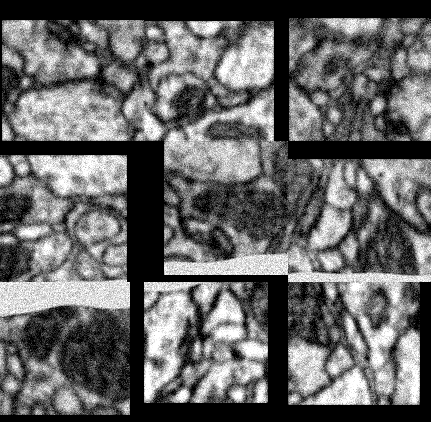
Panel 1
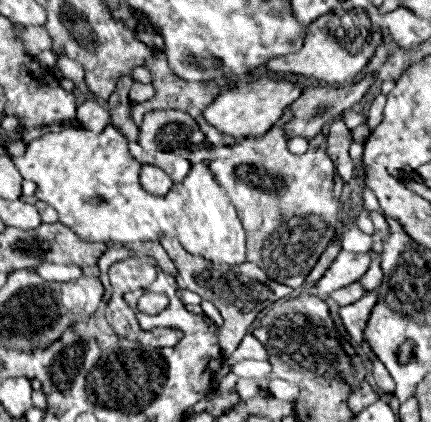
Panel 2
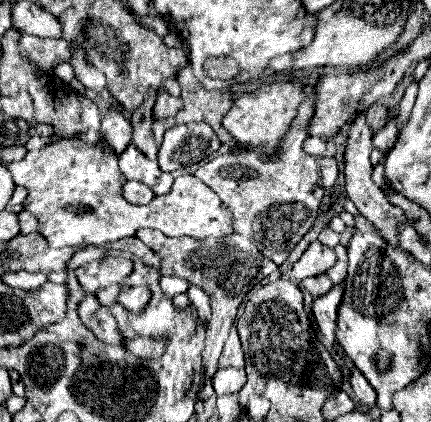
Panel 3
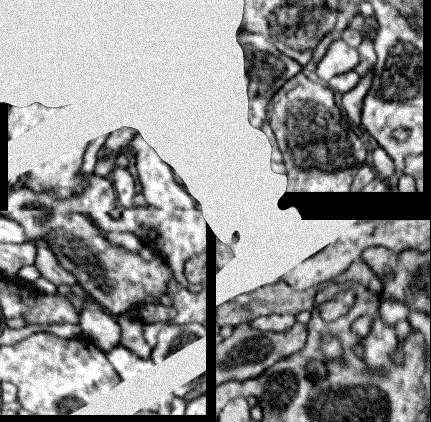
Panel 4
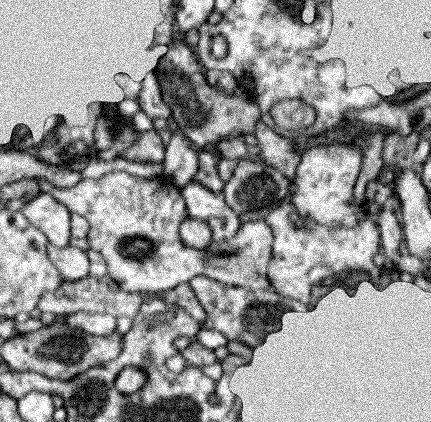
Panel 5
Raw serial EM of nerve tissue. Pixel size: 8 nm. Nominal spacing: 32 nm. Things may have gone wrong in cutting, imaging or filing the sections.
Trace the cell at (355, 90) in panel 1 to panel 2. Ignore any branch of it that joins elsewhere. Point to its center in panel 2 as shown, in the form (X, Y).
(417, 215)

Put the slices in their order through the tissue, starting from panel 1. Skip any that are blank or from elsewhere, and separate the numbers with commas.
1, 2, 3, 4, 5

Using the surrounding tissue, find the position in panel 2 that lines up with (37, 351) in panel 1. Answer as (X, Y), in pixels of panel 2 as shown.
(61, 384)

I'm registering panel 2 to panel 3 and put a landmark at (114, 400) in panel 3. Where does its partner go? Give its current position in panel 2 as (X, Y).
(126, 388)

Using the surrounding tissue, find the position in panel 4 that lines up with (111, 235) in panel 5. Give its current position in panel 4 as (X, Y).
(43, 395)

